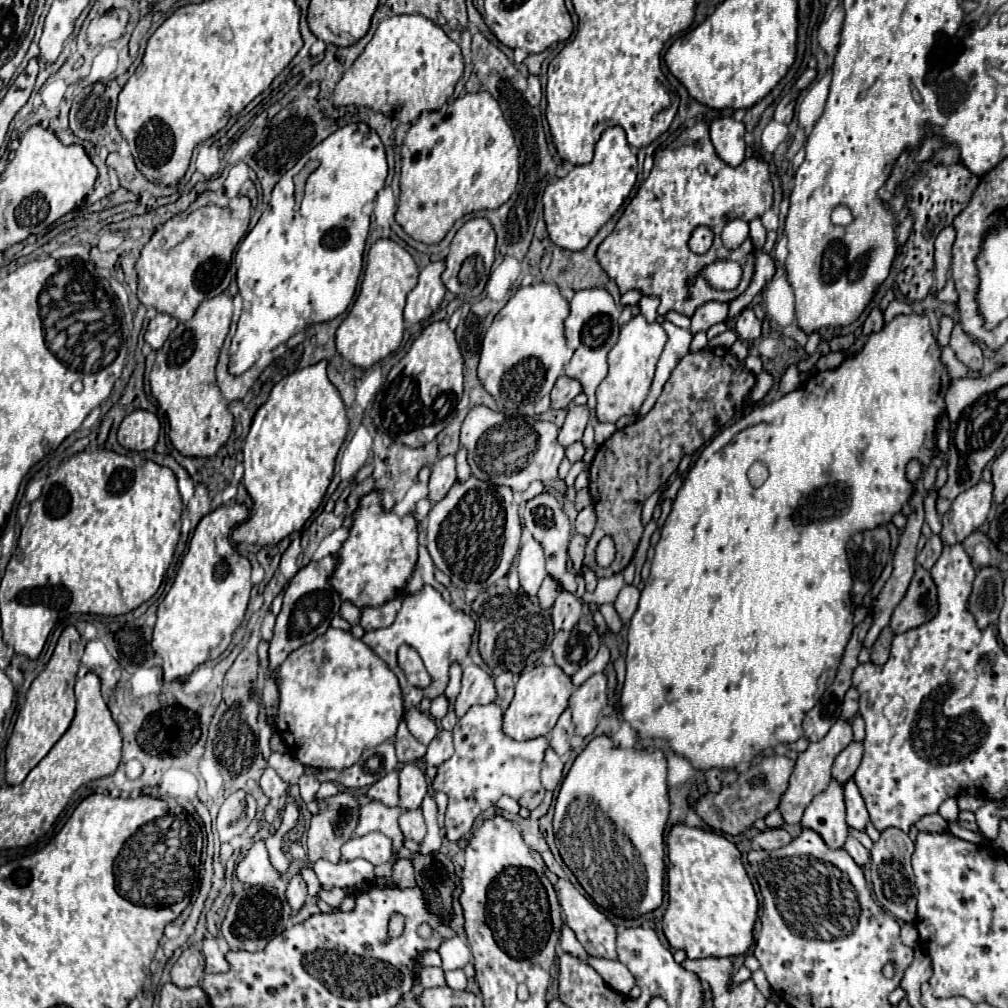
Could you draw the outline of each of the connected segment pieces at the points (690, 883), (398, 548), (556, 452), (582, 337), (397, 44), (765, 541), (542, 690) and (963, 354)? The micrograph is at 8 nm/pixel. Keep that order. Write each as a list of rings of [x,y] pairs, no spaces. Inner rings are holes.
[[[675,824],[667,836],[669,848],[669,868],[667,868],[667,894],[669,904],[663,914],[663,932],[673,948],[687,952],[687,958],[707,958],[707,956],[739,956],[753,944],[753,926],[757,918],[757,896],[753,884],[743,868],[741,854],[733,842],[725,836],[691,828],[687,824]]]
[[[371,492],[361,498],[359,508],[353,514],[349,538],[339,550],[339,566],[331,576],[333,588],[343,600],[351,600],[355,606],[381,606],[383,602],[397,598],[405,588],[417,562],[417,522],[411,514],[397,516],[383,508],[381,496]]]
[[[475,406],[467,414],[467,418],[461,426],[459,442],[467,450],[467,462],[469,462],[475,478],[479,478],[483,482],[491,482],[495,486],[509,486],[513,492],[523,492],[535,480],[551,482],[553,478],[557,478],[557,466],[565,458],[565,448],[557,442],[557,432],[559,432],[559,428],[553,422],[539,420],[531,426],[529,418],[505,416],[503,412],[493,412],[487,406]]]
[[[603,288],[579,290],[571,300],[571,314],[565,320],[565,338],[567,346],[573,350],[571,362],[565,366],[565,374],[579,380],[583,392],[589,396],[589,412],[595,418],[595,388],[607,376],[607,352],[613,348],[619,336],[619,306],[613,302],[611,294]]]
[[[421,14],[385,18],[361,56],[343,74],[335,92],[335,106],[367,106],[399,122],[413,122],[423,110],[439,110],[453,94],[463,74],[459,46]]]
[[[899,314],[895,316],[891,322],[887,322],[883,326],[881,332],[871,332],[867,342],[863,344],[863,348],[855,354],[855,356],[849,356],[841,362],[841,366],[837,366],[835,370],[825,370],[825,372],[817,372],[811,382],[807,382],[805,386],[785,394],[783,398],[779,398],[777,402],[771,402],[771,404],[765,404],[765,406],[755,406],[747,416],[743,416],[741,420],[737,420],[735,424],[731,424],[729,428],[725,428],[723,432],[719,432],[705,448],[703,452],[699,454],[695,466],[687,472],[685,480],[683,480],[683,486],[677,494],[677,498],[673,500],[673,510],[671,514],[667,516],[663,528],[661,528],[661,538],[655,546],[655,556],[653,556],[653,562],[651,562],[651,574],[647,578],[647,584],[645,588],[641,590],[641,600],[639,600],[639,608],[629,624],[629,648],[627,648],[627,678],[625,678],[625,684],[623,684],[623,694],[621,694],[621,714],[623,714],[623,720],[629,722],[635,730],[639,730],[639,736],[643,738],[667,738],[671,748],[685,756],[695,768],[699,770],[709,770],[713,766],[721,768],[721,770],[727,770],[727,768],[733,768],[735,764],[739,762],[747,762],[751,760],[753,756],[761,754],[765,748],[771,748],[779,742],[795,742],[803,736],[803,720],[805,720],[805,714],[819,702],[821,694],[825,692],[825,688],[833,682],[833,676],[837,672],[837,666],[839,666],[839,660],[843,656],[843,650],[845,650],[845,644],[849,642],[849,636],[853,632],[853,602],[851,602],[851,568],[849,568],[849,562],[847,562],[847,542],[849,538],[855,534],[855,532],[863,532],[863,530],[873,530],[881,524],[887,524],[891,522],[891,518],[903,508],[905,502],[909,502],[913,498],[913,492],[915,492],[915,486],[905,478],[905,466],[917,458],[921,462],[921,468],[927,470],[927,466],[933,462],[935,458],[935,452],[937,452],[937,422],[939,418],[945,414],[945,392],[949,390],[949,384],[951,384],[951,378],[949,378],[949,372],[945,368],[945,364],[941,362],[941,348],[935,340],[935,336],[931,334],[931,326],[929,326],[929,318],[927,316],[921,316],[921,314]],[[753,462],[763,462],[769,470],[769,478],[763,482],[763,486],[759,488],[753,488],[751,486],[751,480],[747,476],[747,470]]]
[[[535,666],[527,672],[521,672],[515,686],[515,698],[503,712],[503,732],[513,740],[531,740],[537,736],[547,736],[553,730],[557,718],[567,708],[571,692],[571,678],[565,676],[565,672],[561,672],[561,668],[557,666]]]
[[[955,322],[955,328],[953,328],[953,334],[951,334],[951,342],[949,346],[955,350],[957,358],[969,366],[969,370],[977,372],[981,370],[983,366],[983,354],[981,354],[981,348],[979,344],[961,328],[959,322]]]

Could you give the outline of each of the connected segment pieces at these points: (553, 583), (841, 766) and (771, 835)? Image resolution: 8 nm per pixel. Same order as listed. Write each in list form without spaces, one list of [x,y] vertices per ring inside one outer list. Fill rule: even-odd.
[[[547,574],[537,594],[541,608],[549,608],[555,602],[559,592],[561,592],[561,584],[551,574]]]
[[[851,742],[845,750],[841,750],[841,754],[835,758],[833,762],[833,778],[839,780],[841,784],[845,784],[857,770],[859,762],[863,756],[863,742]]]
[[[773,828],[773,830],[765,830],[765,832],[759,832],[755,838],[753,838],[753,844],[763,848],[763,850],[777,850],[777,848],[783,848],[791,842],[791,834],[785,830],[785,828]]]

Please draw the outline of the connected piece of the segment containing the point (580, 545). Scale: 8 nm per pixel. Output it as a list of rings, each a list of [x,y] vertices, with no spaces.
[[[573,534],[571,542],[569,542],[569,558],[575,564],[575,570],[581,570],[581,562],[583,562],[583,550],[585,550],[585,542],[587,538],[583,534]]]

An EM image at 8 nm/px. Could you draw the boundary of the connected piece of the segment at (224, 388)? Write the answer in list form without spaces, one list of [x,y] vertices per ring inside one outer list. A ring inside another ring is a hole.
[[[229,338],[221,350],[221,356],[219,356],[219,364],[217,364],[217,386],[221,390],[221,396],[227,400],[227,402],[233,402],[233,400],[241,400],[249,388],[253,386],[253,382],[259,378],[261,374],[261,362],[255,362],[253,368],[249,368],[247,372],[239,374],[239,376],[231,376],[227,372],[227,348],[229,348]]]

